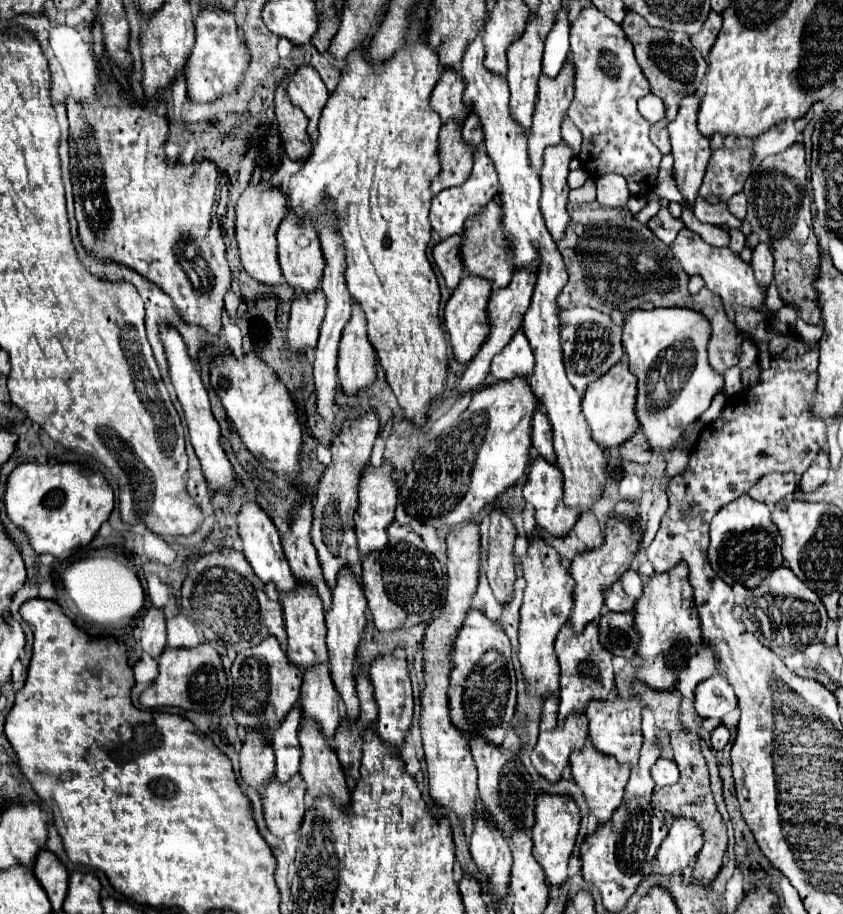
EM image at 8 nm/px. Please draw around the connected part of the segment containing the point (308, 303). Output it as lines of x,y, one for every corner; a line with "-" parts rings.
322,288
314,292
294,294
288,326
288,346
294,348
296,354
316,346
324,314
326,314
326,296

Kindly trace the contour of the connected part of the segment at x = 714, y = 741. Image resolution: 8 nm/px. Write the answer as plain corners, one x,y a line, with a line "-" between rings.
720,724
716,730
712,730
712,734
710,734
710,744
712,744
714,750
722,750
722,748
728,744
728,738
730,738
728,728

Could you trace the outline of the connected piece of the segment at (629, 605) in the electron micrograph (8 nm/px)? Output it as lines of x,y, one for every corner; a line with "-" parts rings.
616,582
610,590
606,590
606,606
612,612
634,612
634,600
626,596
620,582

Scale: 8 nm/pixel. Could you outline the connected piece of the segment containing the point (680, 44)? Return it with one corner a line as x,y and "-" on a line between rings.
626,12
624,22
622,22
622,30
626,32
628,40
634,44
636,60
642,66
642,72
644,72
646,80
650,82
652,94
660,96
664,100
664,106
666,106
666,116
664,119
650,127
650,139
657,139
657,131
666,131
668,122
672,121
672,118
676,116
680,100
686,94
698,92
698,88
700,88
700,84
702,84
702,80
706,76
708,64
700,56
700,52
696,52
696,48
692,46
688,36
684,36
680,32
668,32
668,30
652,28
636,12

